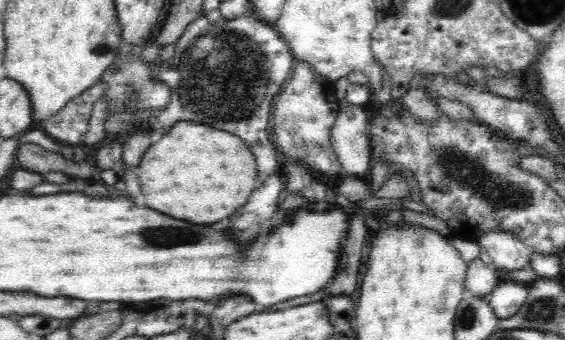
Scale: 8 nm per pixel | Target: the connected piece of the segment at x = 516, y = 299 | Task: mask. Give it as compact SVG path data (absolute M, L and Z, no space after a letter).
M503 281L496 285L488 295L488 303L492 305L494 313L499 319L514 316L528 298L529 286L525 283L514 284Z

